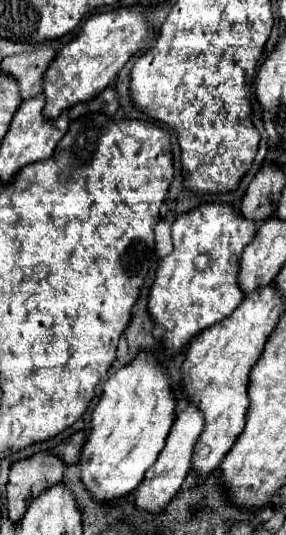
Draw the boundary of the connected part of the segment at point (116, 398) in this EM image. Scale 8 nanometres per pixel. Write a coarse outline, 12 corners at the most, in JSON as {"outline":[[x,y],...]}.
{"outline":[[150,354],[108,378],[80,452],[106,506],[136,490],[174,422]]}

